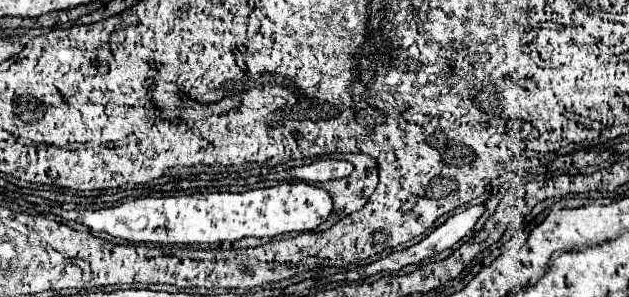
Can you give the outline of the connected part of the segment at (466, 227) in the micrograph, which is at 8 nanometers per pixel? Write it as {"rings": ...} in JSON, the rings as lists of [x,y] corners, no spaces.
{"rings":[[[479,204],[479,206],[469,206],[467,210],[449,216],[445,224],[435,228],[421,242],[417,242],[401,252],[391,252],[387,258],[365,266],[365,274],[369,276],[369,274],[379,274],[379,272],[397,272],[403,266],[417,264],[425,258],[437,256],[439,252],[443,252],[443,250],[451,248],[453,244],[457,244],[459,240],[463,240],[473,230],[473,226],[483,216],[483,212],[485,212],[485,206]]]}

